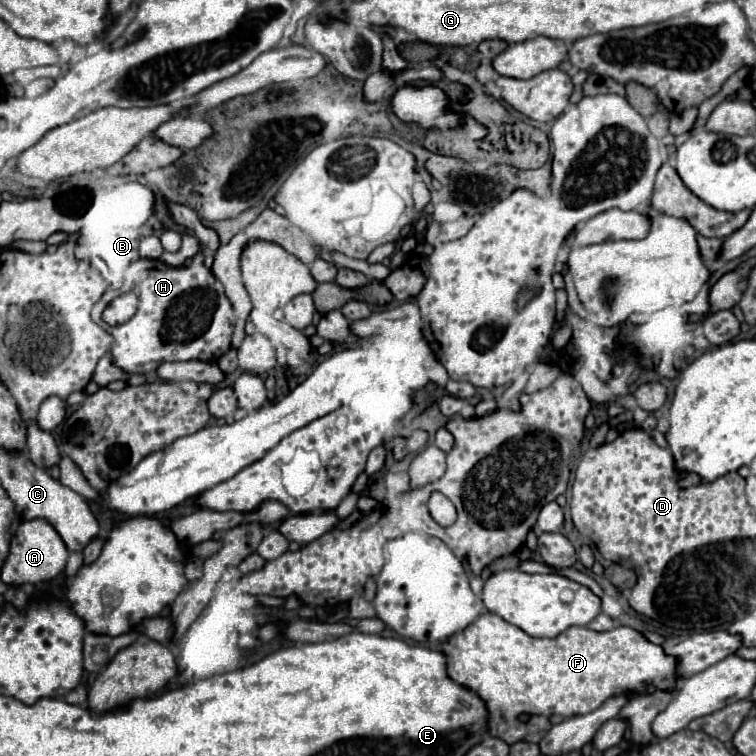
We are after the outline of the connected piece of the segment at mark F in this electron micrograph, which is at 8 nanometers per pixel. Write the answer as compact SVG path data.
M484 613L466 629L454 633L442 643L442 653L446 655L448 677L472 689L486 705L488 711L488 733L512 743L512 725L518 723L522 713L528 715L582 715L594 711L606 697L618 693L634 693L642 685L654 685L654 689L674 689L674 657L666 657L660 645L646 641L632 627L614 627L604 633L596 633L586 627L570 627L556 639L536 639L528 637L522 629L506 623L498 615Z

